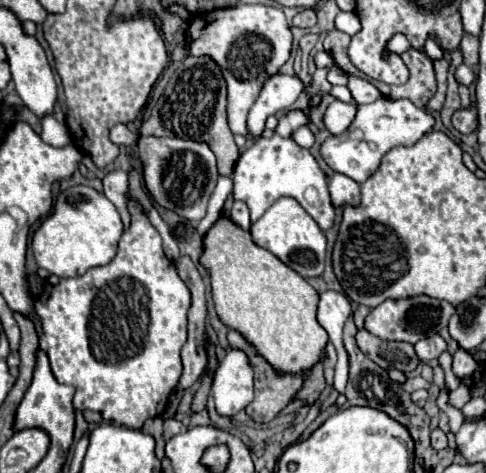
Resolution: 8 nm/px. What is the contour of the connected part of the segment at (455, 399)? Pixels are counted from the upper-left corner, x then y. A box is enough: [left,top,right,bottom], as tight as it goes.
[449,384,470,409]

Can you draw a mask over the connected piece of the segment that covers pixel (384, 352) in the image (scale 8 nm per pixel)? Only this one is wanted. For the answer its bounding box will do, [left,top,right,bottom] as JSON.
[356,328,418,372]

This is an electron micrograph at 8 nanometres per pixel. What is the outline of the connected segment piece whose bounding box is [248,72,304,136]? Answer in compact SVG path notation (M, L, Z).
M272 74L264 86L262 92L258 96L258 100L254 102L250 114L248 114L248 130L252 136L260 136L264 130L264 122L270 114L276 114L280 110L290 108L298 94L302 92L302 82L296 76L288 76L288 74Z

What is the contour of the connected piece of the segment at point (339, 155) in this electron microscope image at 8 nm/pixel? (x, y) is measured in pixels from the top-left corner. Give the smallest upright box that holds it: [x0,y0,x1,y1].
[322,98,434,182]

